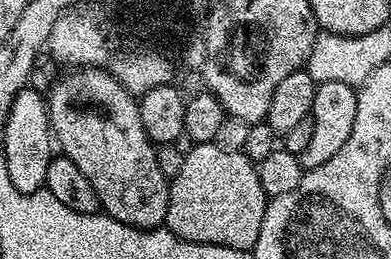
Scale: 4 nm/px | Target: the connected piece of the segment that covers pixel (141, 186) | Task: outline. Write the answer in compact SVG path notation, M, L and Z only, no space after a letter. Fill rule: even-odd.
M102 67L63 73L46 96L51 134L58 150L85 177L99 198L99 206L130 227L142 231L162 228L167 221L171 188L157 165L157 147L141 125L136 96L126 91Z

